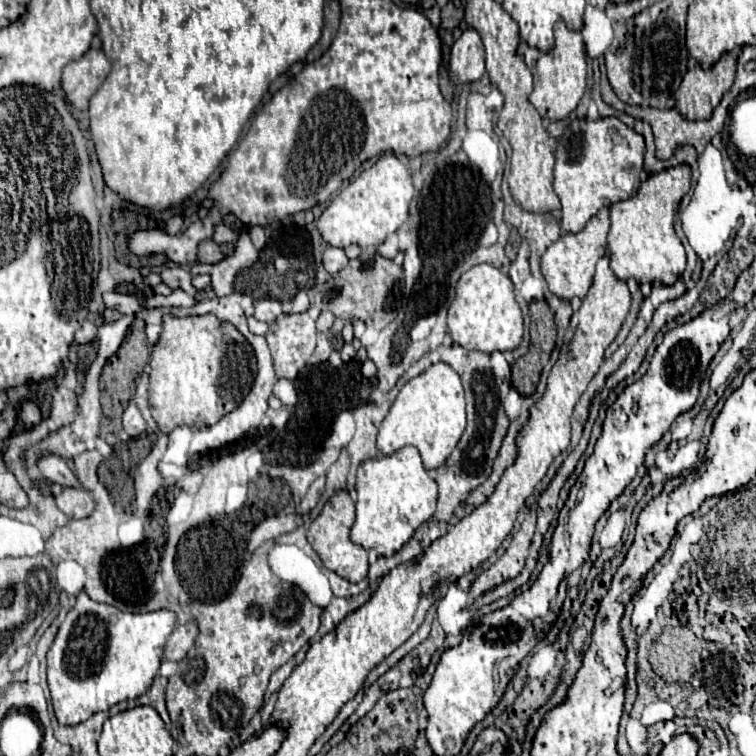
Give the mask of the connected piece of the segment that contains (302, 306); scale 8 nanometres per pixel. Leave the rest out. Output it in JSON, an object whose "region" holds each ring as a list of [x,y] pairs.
{"region":[[[300,290],[292,298],[292,312],[306,312],[308,306],[310,306],[310,302],[308,302],[308,296],[306,296],[306,290]]]}

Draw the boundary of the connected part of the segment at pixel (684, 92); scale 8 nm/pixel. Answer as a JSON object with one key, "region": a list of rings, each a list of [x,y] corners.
{"region":[[[732,52],[722,54],[720,60],[708,70],[696,64],[686,74],[680,88],[674,92],[676,108],[688,120],[710,118],[712,110],[718,106],[724,92],[728,92],[728,88],[732,86],[734,76],[736,76],[736,58],[732,56]]]}

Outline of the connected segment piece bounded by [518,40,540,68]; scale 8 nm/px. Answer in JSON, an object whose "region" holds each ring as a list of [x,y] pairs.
{"region":[[[520,40],[520,44],[518,44],[518,54],[522,54],[522,58],[524,58],[526,66],[528,66],[528,68],[532,68],[532,66],[536,64],[538,56],[540,56],[540,50],[538,50],[538,48],[528,46],[526,42],[522,42],[522,40]]]}

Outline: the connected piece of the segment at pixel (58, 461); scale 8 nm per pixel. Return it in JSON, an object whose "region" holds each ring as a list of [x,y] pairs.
{"region":[[[56,454],[40,456],[38,468],[40,468],[40,472],[44,472],[44,476],[50,482],[56,482],[60,486],[80,486],[80,482],[76,480],[70,464],[64,458],[58,458]]]}

